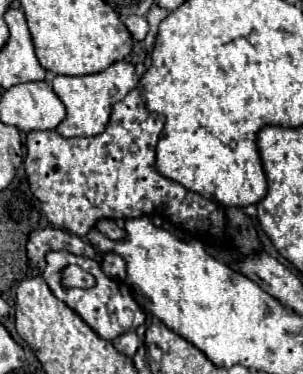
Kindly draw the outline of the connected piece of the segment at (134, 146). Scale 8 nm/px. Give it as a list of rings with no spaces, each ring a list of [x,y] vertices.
[[[134,88],[126,94],[124,100],[116,102],[112,106],[110,120],[106,124],[106,130],[92,138],[62,138],[54,130],[34,130],[26,134],[26,160],[24,170],[30,182],[32,194],[42,202],[42,212],[46,214],[48,222],[56,228],[68,230],[76,236],[86,236],[88,230],[102,218],[118,220],[118,218],[138,218],[142,214],[150,214],[154,208],[162,206],[164,214],[184,232],[190,236],[204,240],[204,242],[226,242],[224,234],[224,208],[216,202],[186,190],[178,182],[172,182],[170,178],[164,178],[156,170],[156,142],[160,138],[160,132],[164,128],[164,116],[158,112],[150,112],[140,98],[140,90]]]

